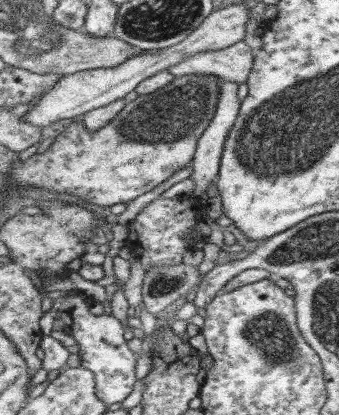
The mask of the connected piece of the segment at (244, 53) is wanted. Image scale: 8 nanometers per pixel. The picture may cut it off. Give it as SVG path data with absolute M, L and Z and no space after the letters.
M244 41L234 43L223 49L197 53L183 59L177 65L171 65L166 71L175 77L198 74L217 78L219 82L245 84L252 68L253 55Z

